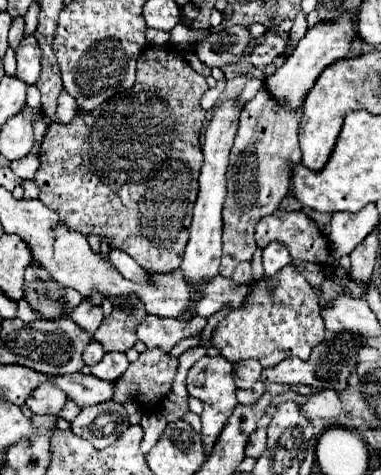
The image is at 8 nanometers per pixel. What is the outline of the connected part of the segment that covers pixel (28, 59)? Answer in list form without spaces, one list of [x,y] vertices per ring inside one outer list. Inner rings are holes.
[[[34,34],[22,40],[22,44],[16,50],[16,60],[18,60],[16,76],[20,76],[20,80],[24,80],[24,84],[28,86],[36,84],[40,76],[40,48],[36,44]]]

